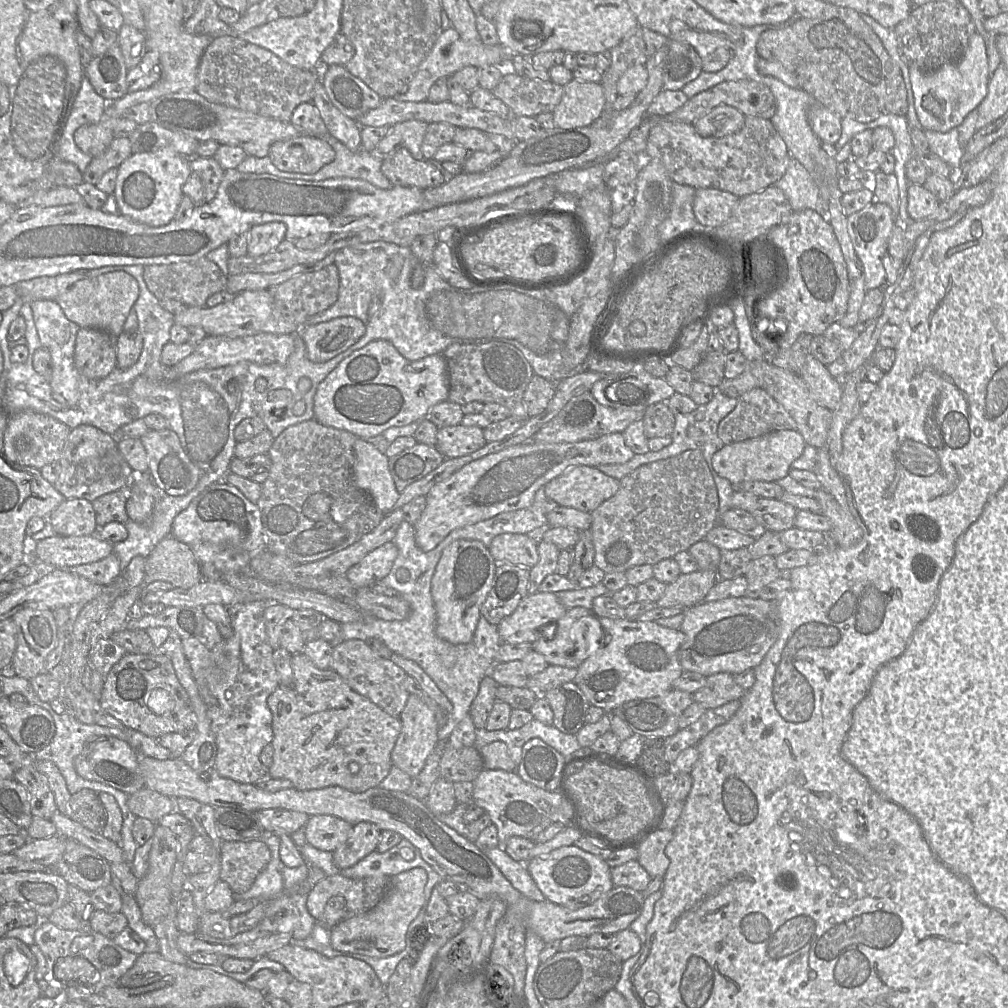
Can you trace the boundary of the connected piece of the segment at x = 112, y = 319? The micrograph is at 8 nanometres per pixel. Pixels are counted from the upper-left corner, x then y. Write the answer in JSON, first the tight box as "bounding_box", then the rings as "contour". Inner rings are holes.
{"bounding_box":[55,271,139,338],"contour":[[[114,271],[97,277],[79,280],[59,294],[55,301],[66,317],[80,328],[105,331],[117,338],[139,296],[139,284],[135,277],[125,271]]]}

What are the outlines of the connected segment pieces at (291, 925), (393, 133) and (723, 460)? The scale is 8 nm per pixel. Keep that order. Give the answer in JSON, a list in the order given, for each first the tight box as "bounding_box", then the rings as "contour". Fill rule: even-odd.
[{"bounding_box":[236,834,317,939],"contour":[[[265,834],[263,840],[271,852],[267,866],[256,877],[249,890],[236,894],[237,899],[255,899],[266,901],[266,917],[254,928],[261,931],[288,933],[292,938],[302,939],[312,931],[317,920],[307,910],[308,893],[299,894],[299,886],[308,877],[309,865],[288,867],[280,859],[280,837],[276,834]]]},{"bounding_box":[376,120,428,160],"contour":[[[408,120],[390,126],[388,133],[378,143],[376,153],[381,156],[386,156],[394,149],[405,147],[416,160],[424,159],[421,147],[428,125],[426,122],[420,120]]]},{"bounding_box":[713,430,806,484],"contour":[[[778,430],[748,440],[725,444],[714,453],[713,468],[717,474],[732,484],[746,481],[778,481],[787,476],[791,464],[799,458],[806,446],[803,436],[798,430]]]}]

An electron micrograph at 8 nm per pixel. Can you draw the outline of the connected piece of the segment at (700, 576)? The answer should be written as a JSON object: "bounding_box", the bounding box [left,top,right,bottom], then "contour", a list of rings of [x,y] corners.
{"bounding_box":[656,570,718,608],"contour":[[[697,570],[689,574],[680,574],[678,578],[667,584],[663,596],[656,602],[660,608],[683,607],[690,608],[704,601],[705,596],[718,581],[718,573],[715,570]]]}

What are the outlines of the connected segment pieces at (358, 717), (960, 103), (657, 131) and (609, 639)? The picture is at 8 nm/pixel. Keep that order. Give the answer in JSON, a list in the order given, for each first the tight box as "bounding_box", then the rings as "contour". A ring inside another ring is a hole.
[{"bounding_box":[267,653,401,793],"contour":[[[303,653],[292,655],[291,685],[279,685],[269,695],[267,704],[272,712],[273,760],[268,775],[290,780],[298,790],[339,786],[354,793],[377,787],[392,767],[391,754],[401,732],[400,718],[393,717],[365,696],[354,691],[333,669],[322,670]]]},{"bounding_box":[909,33,989,131],"contour":[[[973,33],[964,55],[958,61],[944,64],[933,72],[922,72],[918,67],[911,67],[909,78],[915,112],[923,130],[950,131],[959,126],[987,94],[989,74],[985,39]]]},{"bounding_box":[644,116,791,197],"contour":[[[745,116],[743,127],[724,137],[703,137],[692,123],[671,120],[670,117],[651,117],[652,127],[646,140],[644,159],[658,159],[673,182],[698,188],[716,188],[743,197],[776,183],[786,172],[791,154],[769,119]]]},{"bounding_box":[574,617,684,713],"contour":[[[598,617],[597,622],[599,640],[596,640],[596,651],[580,664],[574,678],[590,705],[602,708],[605,713],[611,713],[614,708],[630,700],[657,697],[672,689],[674,680],[684,671],[678,657],[679,648],[684,640],[684,634],[680,629],[670,629],[654,621],[636,619]]]}]

